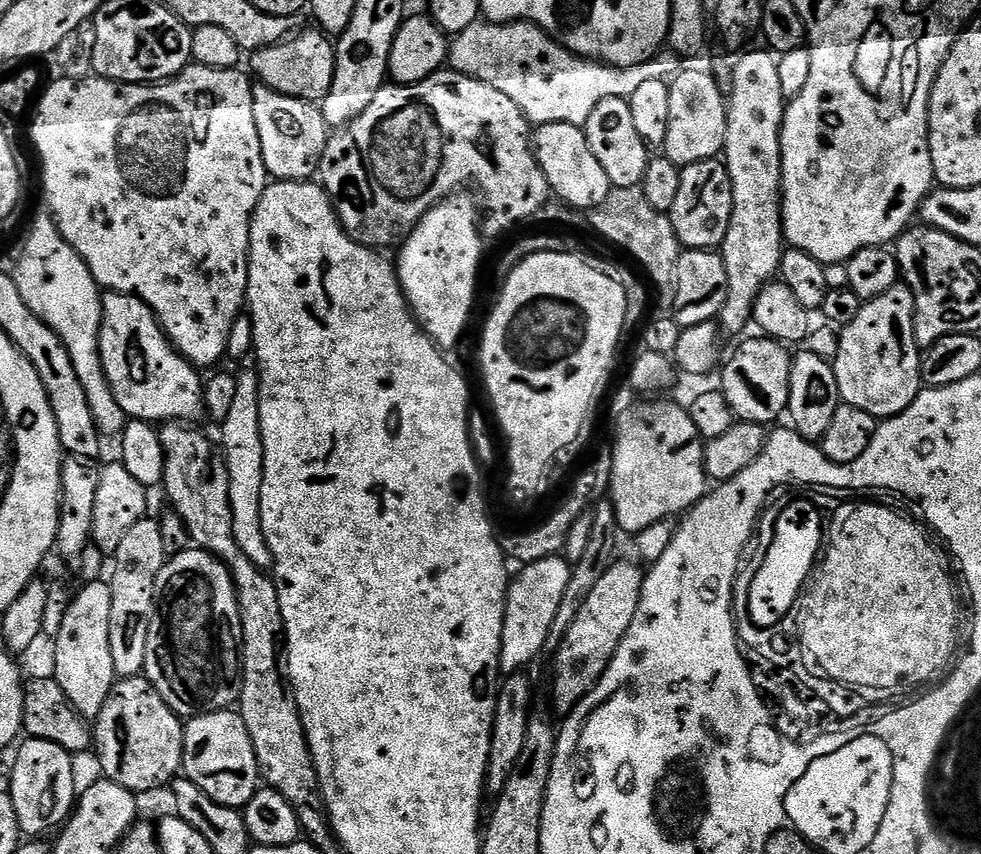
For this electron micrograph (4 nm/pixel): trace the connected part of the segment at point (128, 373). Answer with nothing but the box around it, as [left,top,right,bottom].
[100,290,204,422]

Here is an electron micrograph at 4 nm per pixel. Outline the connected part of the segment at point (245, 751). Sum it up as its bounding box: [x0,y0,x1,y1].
[182,711,262,810]

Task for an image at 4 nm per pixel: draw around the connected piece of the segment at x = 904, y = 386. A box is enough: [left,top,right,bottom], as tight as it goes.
[831,283,922,418]

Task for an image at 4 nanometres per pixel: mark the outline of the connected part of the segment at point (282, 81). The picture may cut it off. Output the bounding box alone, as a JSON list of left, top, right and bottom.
[251,30,336,102]

